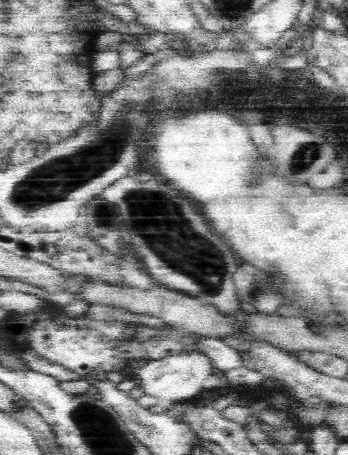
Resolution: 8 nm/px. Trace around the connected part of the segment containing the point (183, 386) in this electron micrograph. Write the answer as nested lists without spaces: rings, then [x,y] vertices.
[[[195,349],[190,353],[146,362],[143,366],[132,369],[129,373],[136,379],[142,394],[155,396],[161,402],[175,402],[197,397],[199,392],[204,390],[203,385],[211,374],[209,358]]]

